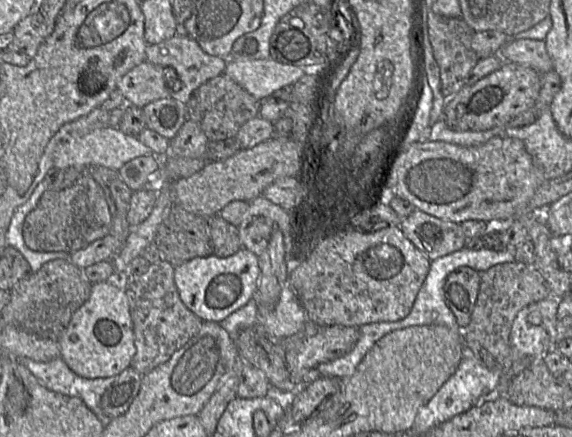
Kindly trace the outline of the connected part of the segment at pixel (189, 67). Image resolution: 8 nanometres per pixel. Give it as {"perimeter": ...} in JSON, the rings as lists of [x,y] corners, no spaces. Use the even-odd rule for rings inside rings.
{"perimeter":[[[182,31],[166,41],[148,45],[146,48],[146,61],[164,68],[173,68],[176,71],[181,82],[181,89],[171,92],[170,98],[184,104],[188,103],[192,93],[201,85],[224,73],[227,60],[205,53],[195,40]]]}

